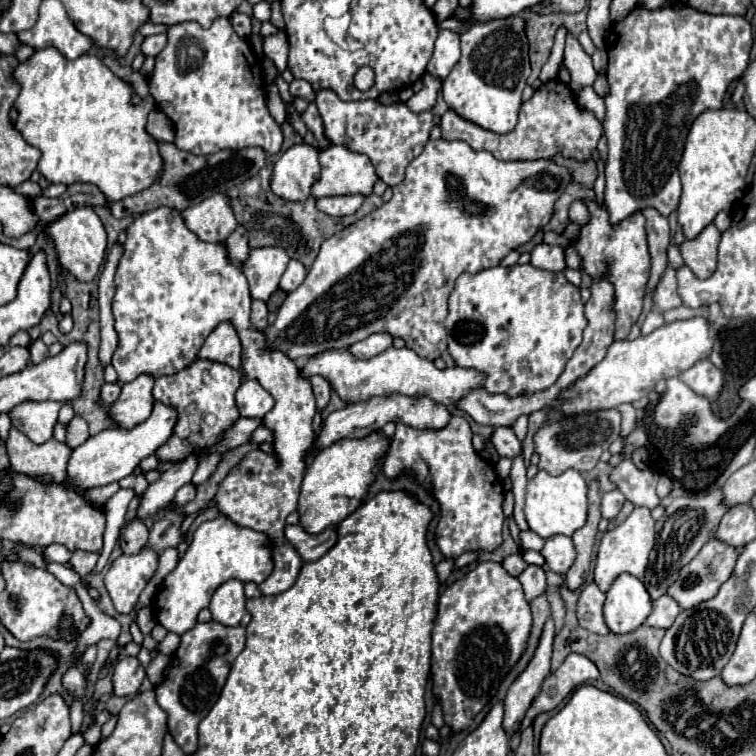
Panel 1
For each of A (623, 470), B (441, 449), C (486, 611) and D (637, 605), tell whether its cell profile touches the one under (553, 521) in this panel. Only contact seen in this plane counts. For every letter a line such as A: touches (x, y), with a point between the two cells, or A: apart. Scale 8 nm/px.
A: apart
B: apart
C: apart
D: apart

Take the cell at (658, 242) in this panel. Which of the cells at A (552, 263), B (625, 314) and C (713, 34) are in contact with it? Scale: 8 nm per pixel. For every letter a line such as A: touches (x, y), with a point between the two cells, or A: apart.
A: apart
B: touches (648, 250)
C: touches (656, 210)

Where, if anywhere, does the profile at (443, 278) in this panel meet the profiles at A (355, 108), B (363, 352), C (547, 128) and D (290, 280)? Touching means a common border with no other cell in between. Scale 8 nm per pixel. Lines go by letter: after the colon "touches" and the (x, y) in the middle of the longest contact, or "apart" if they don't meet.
A: touches (410, 162)
B: touches (368, 336)
C: touches (492, 153)
D: touches (300, 283)

